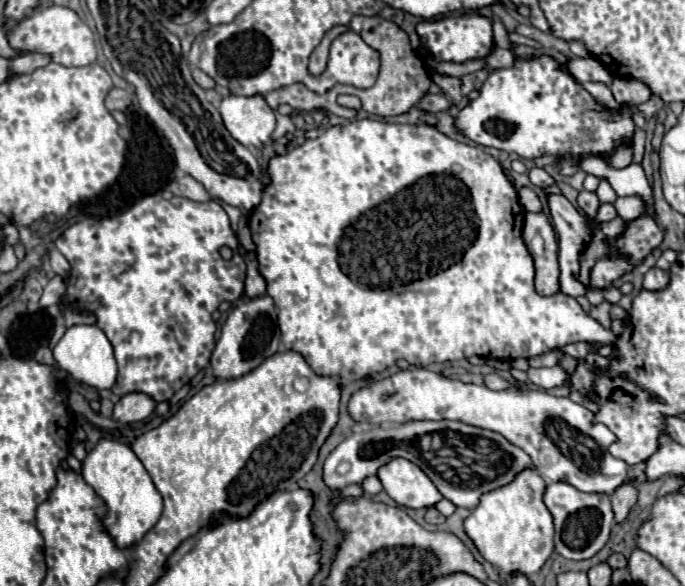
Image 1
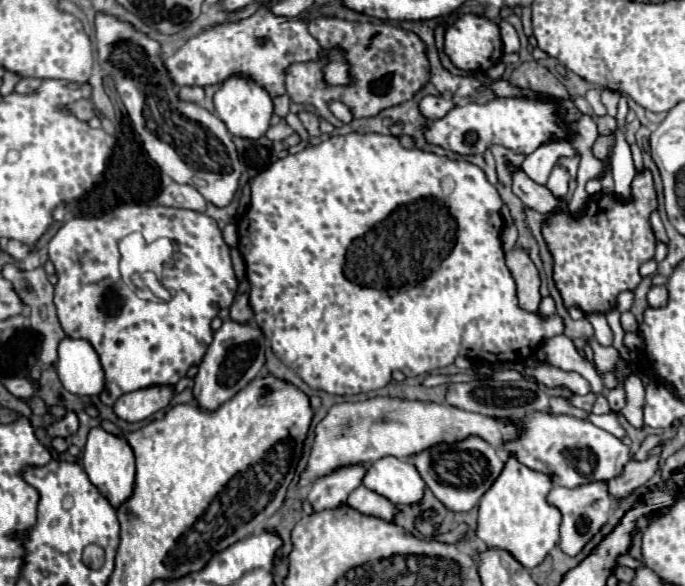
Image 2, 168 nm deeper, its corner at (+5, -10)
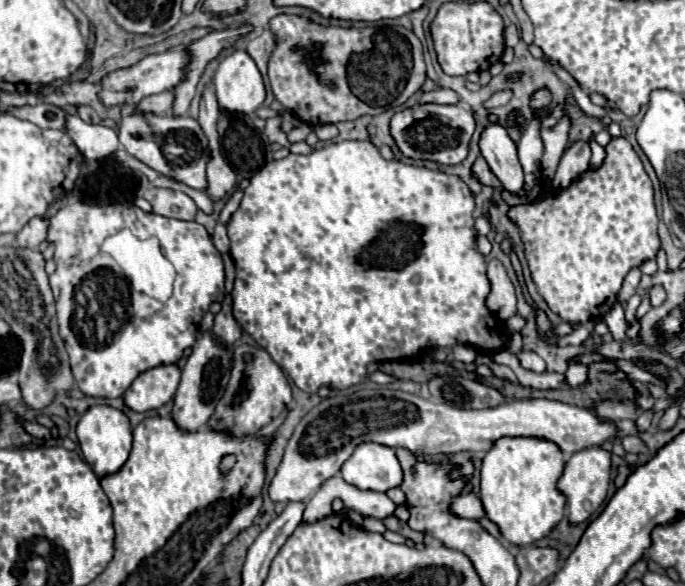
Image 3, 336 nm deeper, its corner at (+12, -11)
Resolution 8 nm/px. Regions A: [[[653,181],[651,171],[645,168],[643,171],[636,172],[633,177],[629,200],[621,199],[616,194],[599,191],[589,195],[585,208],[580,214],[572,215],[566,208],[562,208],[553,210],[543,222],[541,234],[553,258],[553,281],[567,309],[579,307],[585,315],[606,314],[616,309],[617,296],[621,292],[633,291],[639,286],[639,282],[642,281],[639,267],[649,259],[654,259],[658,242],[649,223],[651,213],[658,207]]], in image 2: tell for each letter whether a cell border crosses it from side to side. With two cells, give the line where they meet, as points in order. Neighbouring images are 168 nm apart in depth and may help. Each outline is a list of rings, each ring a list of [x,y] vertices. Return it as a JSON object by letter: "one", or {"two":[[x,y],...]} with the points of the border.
{"A":"one"}

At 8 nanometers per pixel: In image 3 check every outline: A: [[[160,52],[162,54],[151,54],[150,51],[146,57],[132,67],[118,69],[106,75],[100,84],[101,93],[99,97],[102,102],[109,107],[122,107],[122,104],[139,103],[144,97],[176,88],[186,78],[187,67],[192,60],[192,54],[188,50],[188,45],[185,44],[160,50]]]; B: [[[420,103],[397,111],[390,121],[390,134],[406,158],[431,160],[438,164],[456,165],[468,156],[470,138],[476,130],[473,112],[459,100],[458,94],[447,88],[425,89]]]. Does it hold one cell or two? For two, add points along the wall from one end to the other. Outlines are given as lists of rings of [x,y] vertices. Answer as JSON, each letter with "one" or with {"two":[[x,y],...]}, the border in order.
{"A":"one","B":{"two":[[420,103],[441,104],[461,103]]}}

